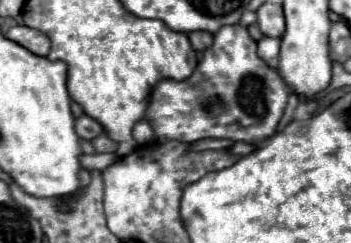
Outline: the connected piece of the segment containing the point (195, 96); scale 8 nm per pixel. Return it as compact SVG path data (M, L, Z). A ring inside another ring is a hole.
M231 25L231 27L221 27L215 33L213 45L203 53L201 63L197 65L197 69L193 71L193 75L189 79L185 79L185 81L165 79L163 83L159 83L155 87L151 103L145 113L145 119L153 125L157 141L175 139L175 141L183 141L183 143L195 143L195 141L207 139L207 137L245 141L245 133L243 133L243 137L233 137L235 135L233 127L237 125L243 131L243 127L257 125L257 123L265 121L265 133L261 133L261 135L267 137L269 133L275 131L275 127L283 115L287 97L289 97L289 89L283 83L281 75L275 69L267 67L267 63L263 63L257 57L257 43L249 37L247 27Z

